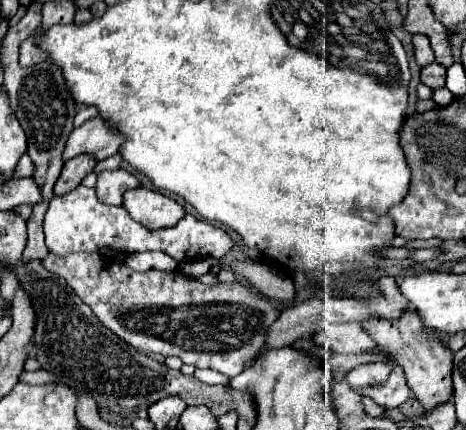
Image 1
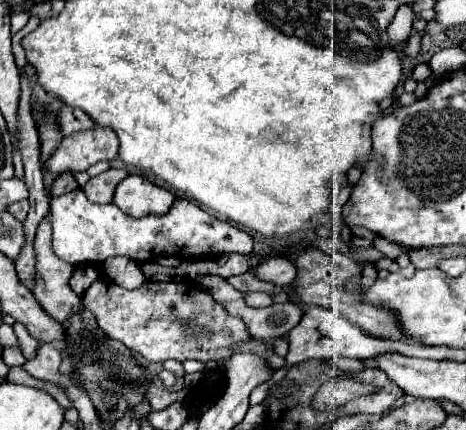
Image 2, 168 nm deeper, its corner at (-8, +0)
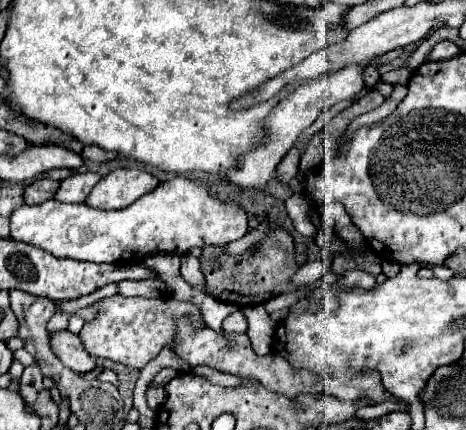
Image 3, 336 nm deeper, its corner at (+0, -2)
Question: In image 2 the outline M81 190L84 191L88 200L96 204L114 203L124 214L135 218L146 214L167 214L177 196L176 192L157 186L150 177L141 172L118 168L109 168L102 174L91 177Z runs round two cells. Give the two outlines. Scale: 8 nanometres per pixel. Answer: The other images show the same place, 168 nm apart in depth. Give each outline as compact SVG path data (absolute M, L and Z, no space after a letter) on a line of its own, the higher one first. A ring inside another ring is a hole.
M109 168L102 174L91 177L81 190L88 200L96 204L110 204L115 196L116 186L119 186L129 172L128 169Z
M130 171L116 186L112 203L127 216L139 218L146 214L167 214L176 196L176 192L157 186L143 173Z

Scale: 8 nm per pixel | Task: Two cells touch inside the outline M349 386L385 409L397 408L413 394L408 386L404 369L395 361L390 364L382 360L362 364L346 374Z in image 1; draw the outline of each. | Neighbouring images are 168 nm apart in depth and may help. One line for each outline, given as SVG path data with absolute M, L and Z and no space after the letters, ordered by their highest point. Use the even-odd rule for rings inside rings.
M382 360L370 364L362 364L352 368L346 374L345 380L355 390L376 386L385 383L395 368L397 368L397 363L393 360L390 364L384 363Z
M397 365L397 368L390 373L390 377L385 383L357 389L357 391L385 409L401 406L408 400L410 394L413 394L408 386L404 369L401 369L400 365Z

